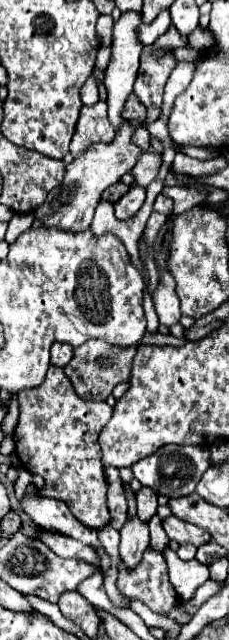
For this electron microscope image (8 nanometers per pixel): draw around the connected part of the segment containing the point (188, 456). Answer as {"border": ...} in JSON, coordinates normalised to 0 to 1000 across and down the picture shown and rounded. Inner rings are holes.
{"border":[[[721,695],[703,702],[686,702],[668,711],[624,714],[616,720],[598,720],[572,733],[590,748],[616,752],[616,758],[633,761],[686,761],[677,767],[694,773],[729,773],[729,777],[808,777],[834,773],[852,767],[852,758],[869,755],[878,742],[913,733],[913,702],[878,698],[878,695]]]}

